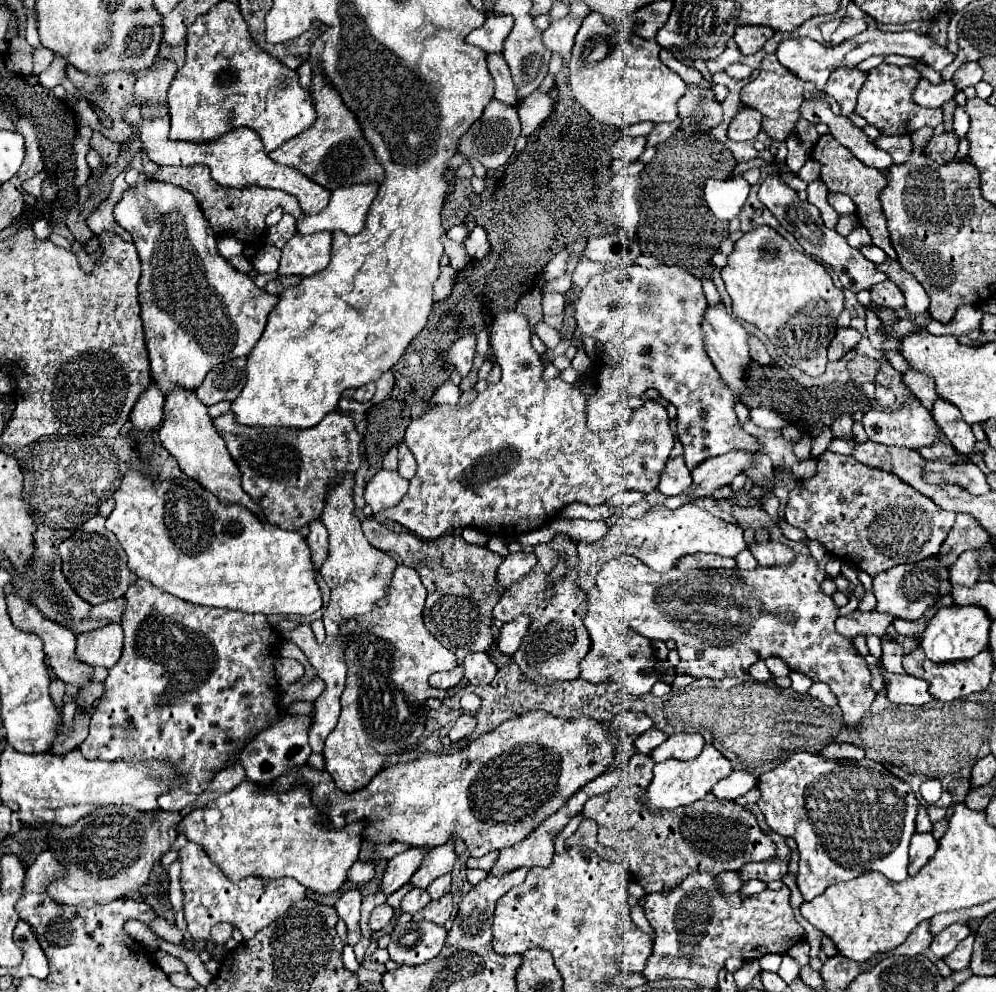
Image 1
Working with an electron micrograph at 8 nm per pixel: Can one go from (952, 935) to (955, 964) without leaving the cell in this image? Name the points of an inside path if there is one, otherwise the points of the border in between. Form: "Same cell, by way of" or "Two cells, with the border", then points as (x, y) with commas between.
Two cells, with the border (944, 959), (945, 956), (954, 952), (954, 949), (957, 947), (957, 944), (961, 943), (961, 940), (965, 940), (965, 938), (973, 934)

